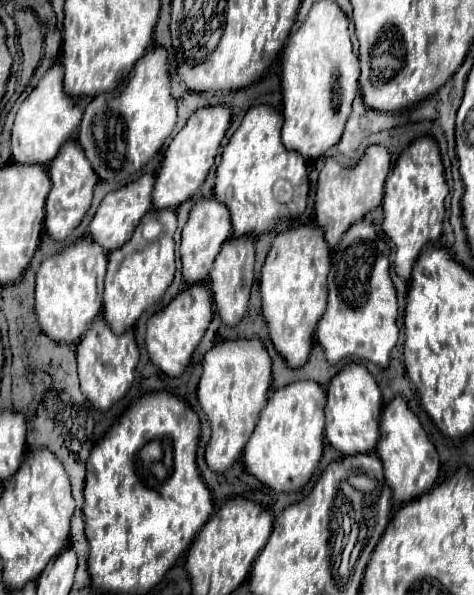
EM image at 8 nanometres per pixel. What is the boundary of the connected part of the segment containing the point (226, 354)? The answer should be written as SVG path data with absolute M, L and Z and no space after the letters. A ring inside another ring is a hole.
M238 339L214 345L206 353L202 367L198 403L210 423L204 459L212 471L224 473L240 459L242 449L256 427L258 415L266 405L272 381L272 361L258 339Z

